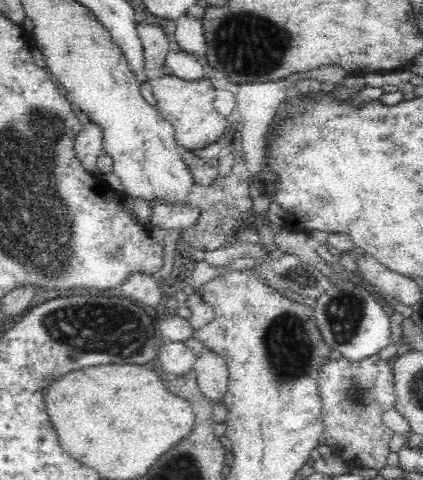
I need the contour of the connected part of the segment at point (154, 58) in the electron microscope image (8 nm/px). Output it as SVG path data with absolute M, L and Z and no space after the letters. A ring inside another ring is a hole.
M139 22L137 36L143 45L143 64L150 75L159 74L169 50L169 40L158 26Z

